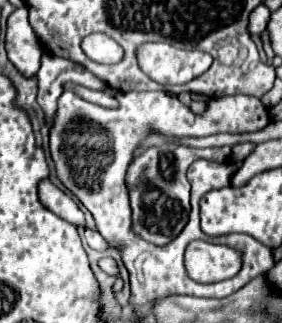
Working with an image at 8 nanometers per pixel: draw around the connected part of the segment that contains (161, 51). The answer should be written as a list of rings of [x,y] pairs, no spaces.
[[[160,42],[138,50],[138,64],[158,84],[186,84],[206,72],[212,58],[206,52],[178,50]]]

